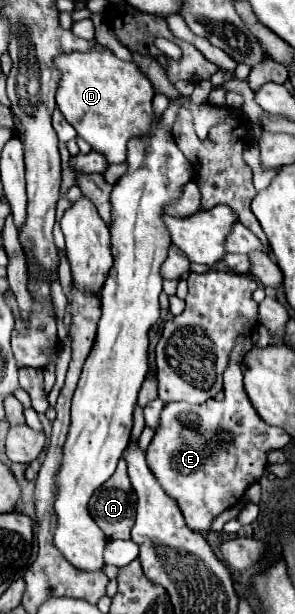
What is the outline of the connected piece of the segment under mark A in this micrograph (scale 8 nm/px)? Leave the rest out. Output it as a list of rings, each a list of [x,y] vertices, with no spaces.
[[[118,461],[116,473],[94,491],[90,515],[108,539],[130,539],[134,525],[134,491],[126,473],[126,461]]]

